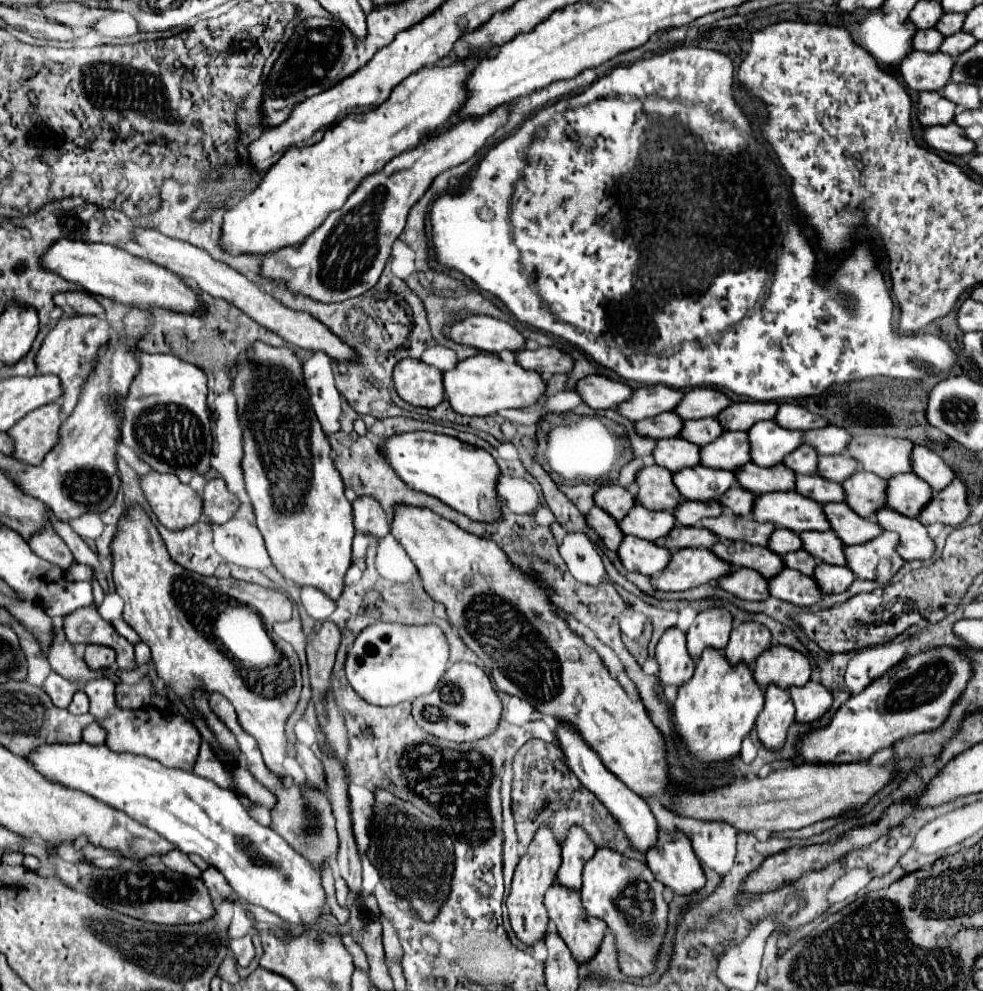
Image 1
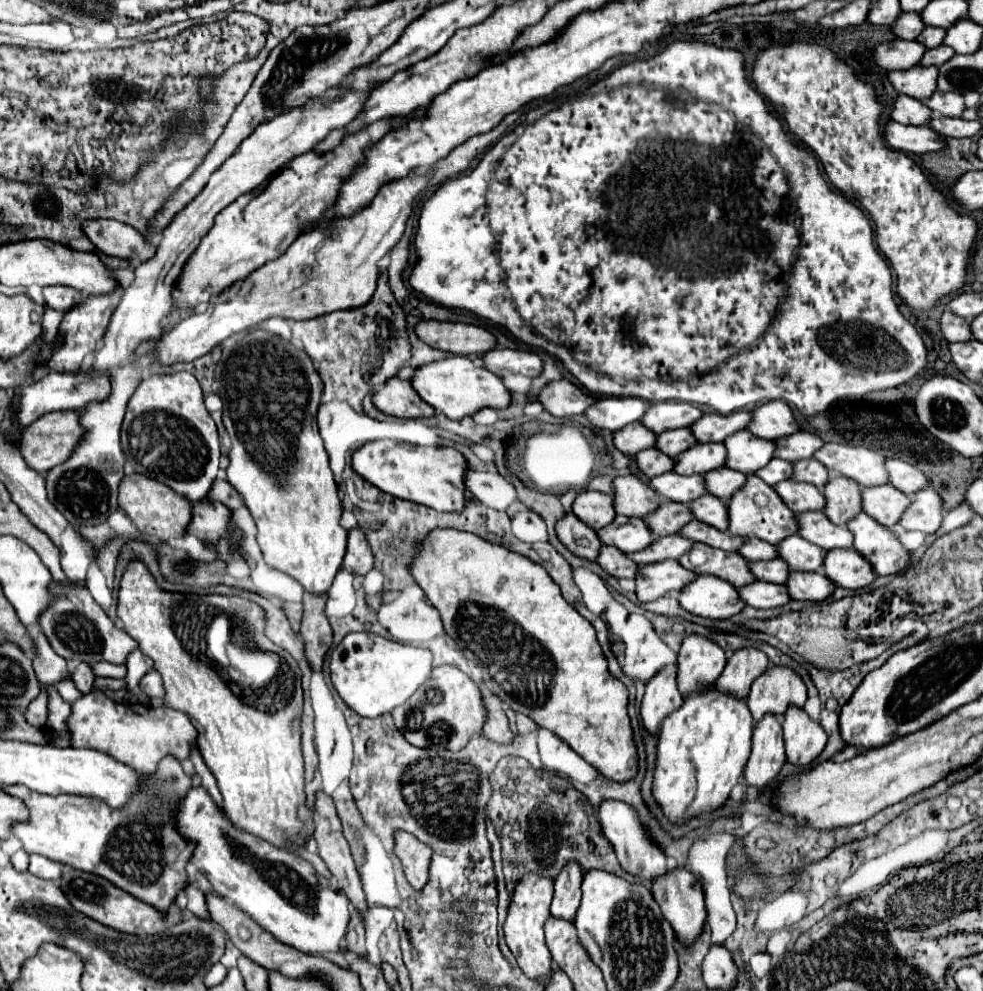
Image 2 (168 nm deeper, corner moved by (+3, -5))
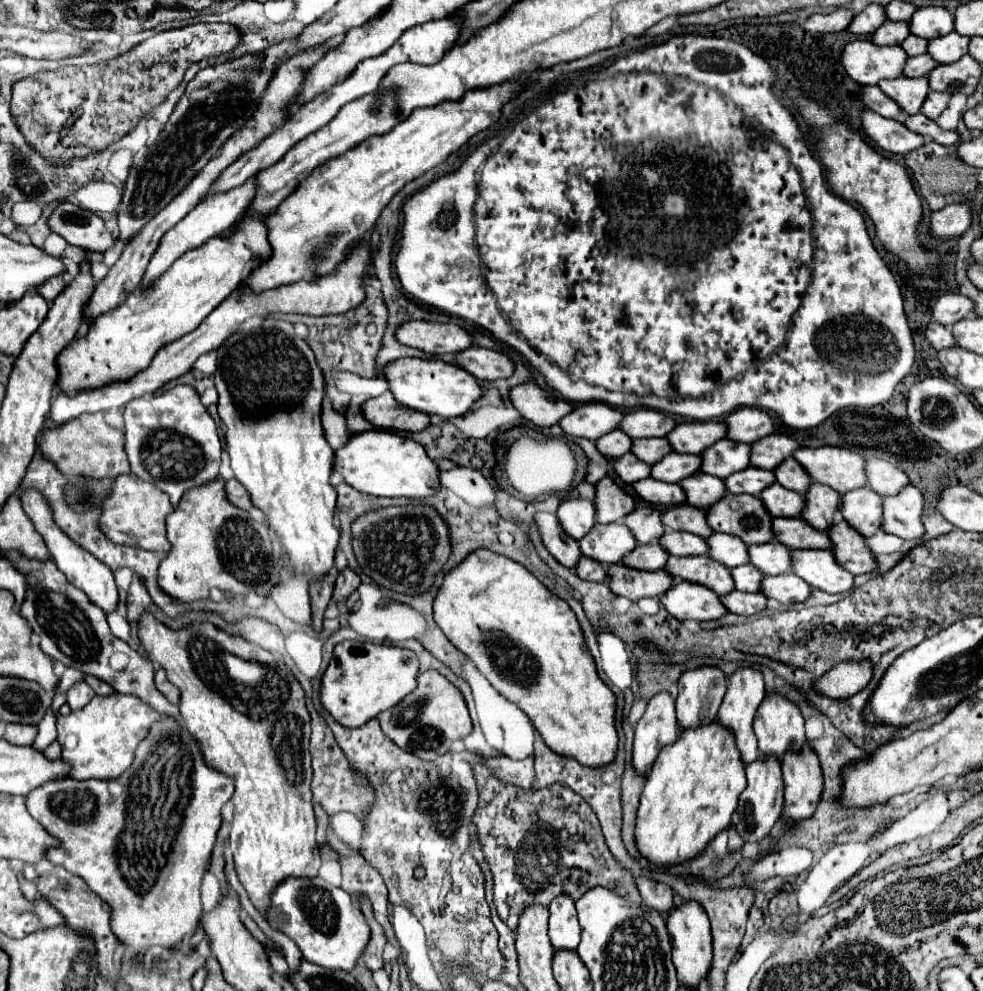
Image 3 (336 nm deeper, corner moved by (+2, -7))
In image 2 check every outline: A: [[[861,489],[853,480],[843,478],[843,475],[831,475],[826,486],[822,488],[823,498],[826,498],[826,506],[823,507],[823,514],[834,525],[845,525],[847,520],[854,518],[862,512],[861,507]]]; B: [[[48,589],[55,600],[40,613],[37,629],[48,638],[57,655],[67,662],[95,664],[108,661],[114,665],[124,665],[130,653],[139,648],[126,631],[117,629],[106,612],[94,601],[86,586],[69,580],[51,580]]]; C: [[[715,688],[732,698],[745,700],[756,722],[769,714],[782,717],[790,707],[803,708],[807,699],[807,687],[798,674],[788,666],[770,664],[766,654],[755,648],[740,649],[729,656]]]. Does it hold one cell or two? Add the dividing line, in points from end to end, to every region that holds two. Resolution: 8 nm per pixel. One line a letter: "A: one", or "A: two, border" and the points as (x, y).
A: one
B: one
C: two, border (769, 663), (765, 671), (750, 686), (746, 699)

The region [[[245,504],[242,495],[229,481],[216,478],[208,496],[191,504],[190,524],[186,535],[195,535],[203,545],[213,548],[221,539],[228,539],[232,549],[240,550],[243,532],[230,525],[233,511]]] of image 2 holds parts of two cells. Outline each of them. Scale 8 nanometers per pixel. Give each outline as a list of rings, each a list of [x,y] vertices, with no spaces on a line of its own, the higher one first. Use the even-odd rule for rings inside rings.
[[[216,478],[208,496],[205,497],[210,502],[222,503],[225,507],[229,507],[231,511],[236,511],[245,504],[242,495],[236,491],[229,481]]]
[[[206,498],[191,504],[190,524],[186,535],[195,535],[203,545],[213,548],[221,539],[228,539],[232,549],[240,550],[243,532],[230,525],[232,511],[222,503],[210,502]]]

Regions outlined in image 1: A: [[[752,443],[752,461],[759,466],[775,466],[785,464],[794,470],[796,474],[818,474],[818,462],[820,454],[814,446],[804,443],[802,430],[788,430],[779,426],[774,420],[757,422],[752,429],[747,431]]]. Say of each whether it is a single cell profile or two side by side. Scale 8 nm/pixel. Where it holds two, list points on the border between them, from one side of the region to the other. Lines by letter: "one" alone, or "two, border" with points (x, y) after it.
A: two, border (804, 443), (794, 449), (781, 462)

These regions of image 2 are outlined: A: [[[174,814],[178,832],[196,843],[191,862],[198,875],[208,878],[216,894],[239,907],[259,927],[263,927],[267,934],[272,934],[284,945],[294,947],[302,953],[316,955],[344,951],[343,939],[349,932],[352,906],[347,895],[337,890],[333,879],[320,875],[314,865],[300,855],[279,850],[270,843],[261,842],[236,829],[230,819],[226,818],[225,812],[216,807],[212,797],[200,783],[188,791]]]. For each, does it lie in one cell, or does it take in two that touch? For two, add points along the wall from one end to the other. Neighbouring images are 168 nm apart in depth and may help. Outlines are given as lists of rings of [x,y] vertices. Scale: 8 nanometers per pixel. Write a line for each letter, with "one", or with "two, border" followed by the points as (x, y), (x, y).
A: one

